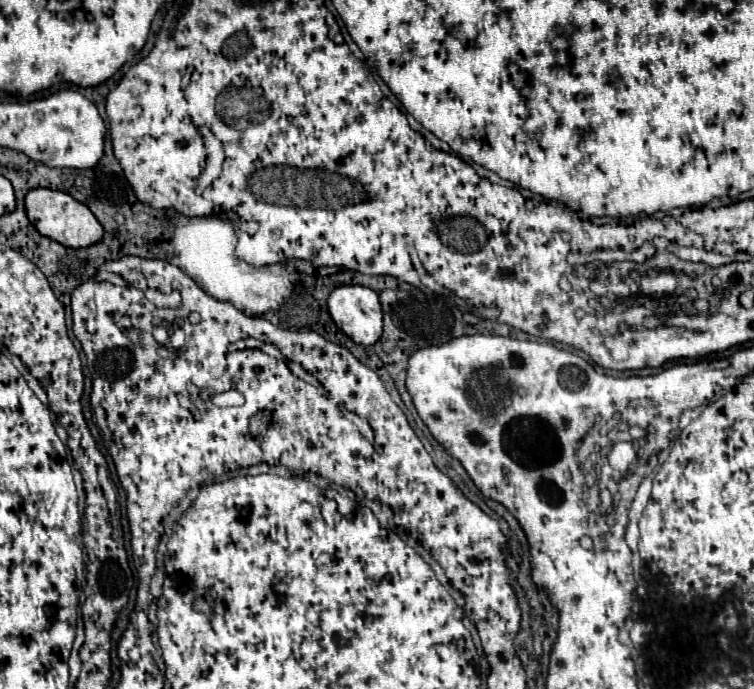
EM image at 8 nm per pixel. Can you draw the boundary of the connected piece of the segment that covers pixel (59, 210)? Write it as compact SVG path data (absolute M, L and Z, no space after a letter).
M34 188L26 194L26 216L28 220L36 226L36 230L42 236L48 236L64 246L70 248L86 248L96 242L100 242L104 230L100 222L94 218L94 214L88 210L88 206L80 204L74 200L70 194L60 192L60 190L50 190L50 188Z

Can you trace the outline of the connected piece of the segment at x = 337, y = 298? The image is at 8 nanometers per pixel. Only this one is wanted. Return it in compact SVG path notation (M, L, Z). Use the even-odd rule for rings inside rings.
M338 286L328 298L336 326L356 344L370 346L382 334L382 308L378 294L366 286Z

